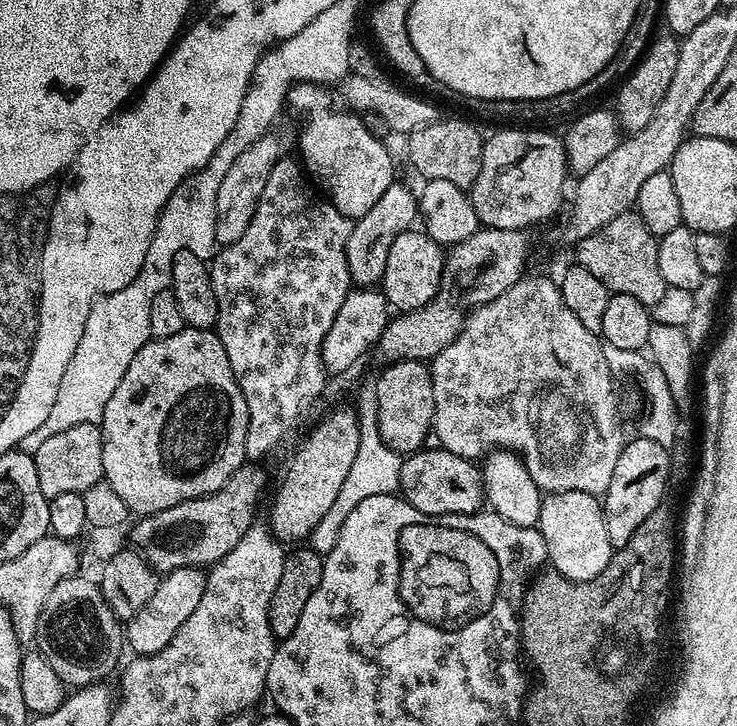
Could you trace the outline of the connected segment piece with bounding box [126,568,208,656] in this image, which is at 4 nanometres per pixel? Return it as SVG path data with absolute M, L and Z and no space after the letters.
M183 568L163 573L157 579L154 594L147 600L146 606L142 606L138 614L134 614L126 621L127 647L133 648L136 656L158 654L158 650L165 648L170 638L174 638L182 622L186 622L186 618L194 614L202 594L206 594L207 581L205 569L202 568Z

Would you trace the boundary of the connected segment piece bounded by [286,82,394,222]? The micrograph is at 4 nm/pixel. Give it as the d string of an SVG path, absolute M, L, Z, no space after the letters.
M301 82L289 88L286 104L289 109L304 115L299 159L307 175L321 189L324 187L323 191L332 205L354 222L366 214L366 210L370 210L370 206L374 206L374 202L378 202L394 182L392 156L388 153L387 143L370 134L357 113L343 107L335 108L328 92L327 87Z

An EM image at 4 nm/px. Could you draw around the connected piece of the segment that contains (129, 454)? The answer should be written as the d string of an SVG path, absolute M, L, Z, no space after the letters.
M186 326L178 334L170 334L170 338L149 339L134 354L134 362L126 366L118 390L106 402L102 421L104 479L126 502L129 513L140 518L187 500L213 496L239 468L245 467L247 425L246 398L238 390L230 358L226 358L215 331Z

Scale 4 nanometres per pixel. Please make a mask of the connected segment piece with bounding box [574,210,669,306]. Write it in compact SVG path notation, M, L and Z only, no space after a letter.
M634 210L618 214L618 218L606 222L606 226L579 240L574 251L575 263L590 270L590 274L594 274L594 278L598 278L598 282L602 282L602 286L606 286L609 293L630 294L630 298L638 298L638 302L651 306L658 303L662 294L666 294L669 288L658 267L658 237L650 230L646 230L646 222L642 222L642 218Z

